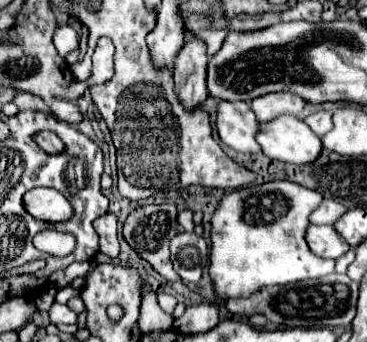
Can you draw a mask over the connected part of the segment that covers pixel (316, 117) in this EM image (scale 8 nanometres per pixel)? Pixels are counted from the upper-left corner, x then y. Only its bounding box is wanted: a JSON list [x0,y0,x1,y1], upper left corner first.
[303,111,333,137]

